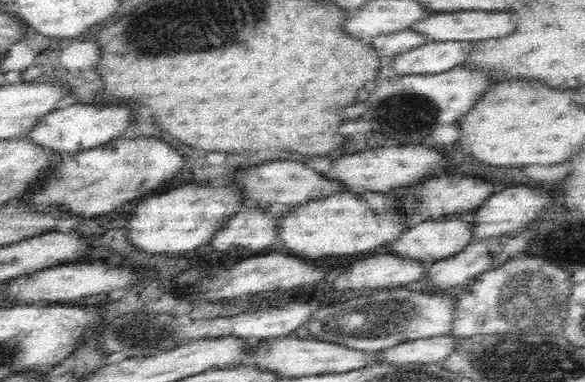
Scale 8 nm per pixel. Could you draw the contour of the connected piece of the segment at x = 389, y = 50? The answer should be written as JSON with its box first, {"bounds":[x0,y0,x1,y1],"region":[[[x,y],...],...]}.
{"bounds":[369,29,432,58],"region":[[[402,29],[401,32],[375,36],[369,40],[371,47],[377,49],[377,53],[383,58],[393,58],[431,42],[432,40],[427,35],[415,32],[413,29]]]}

